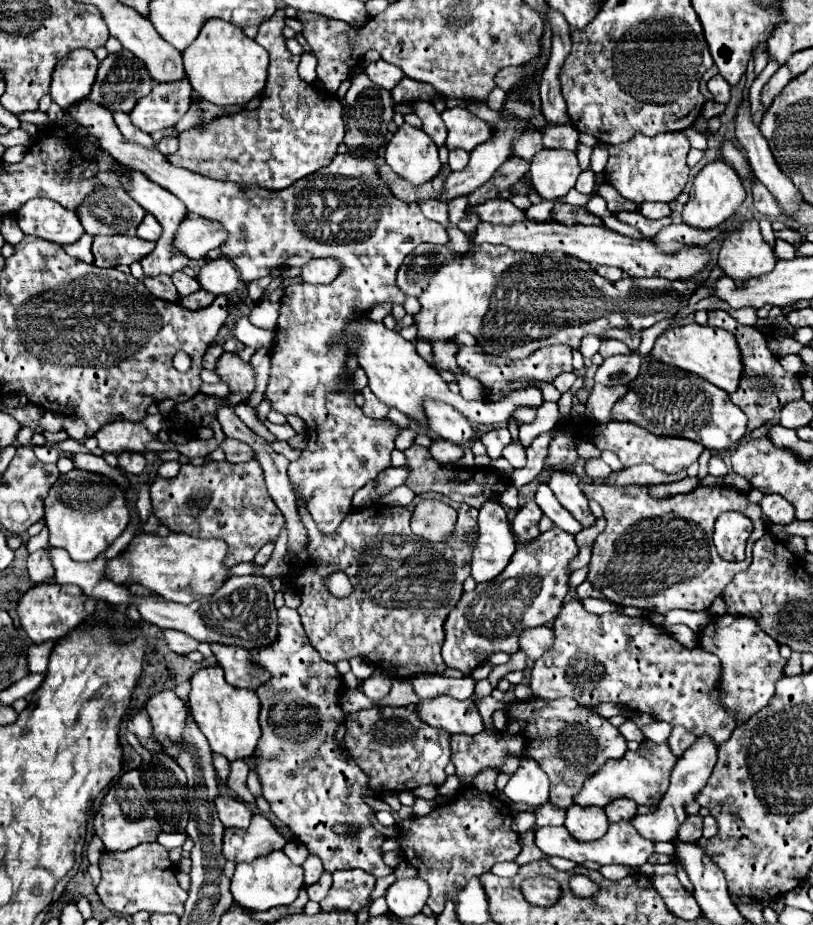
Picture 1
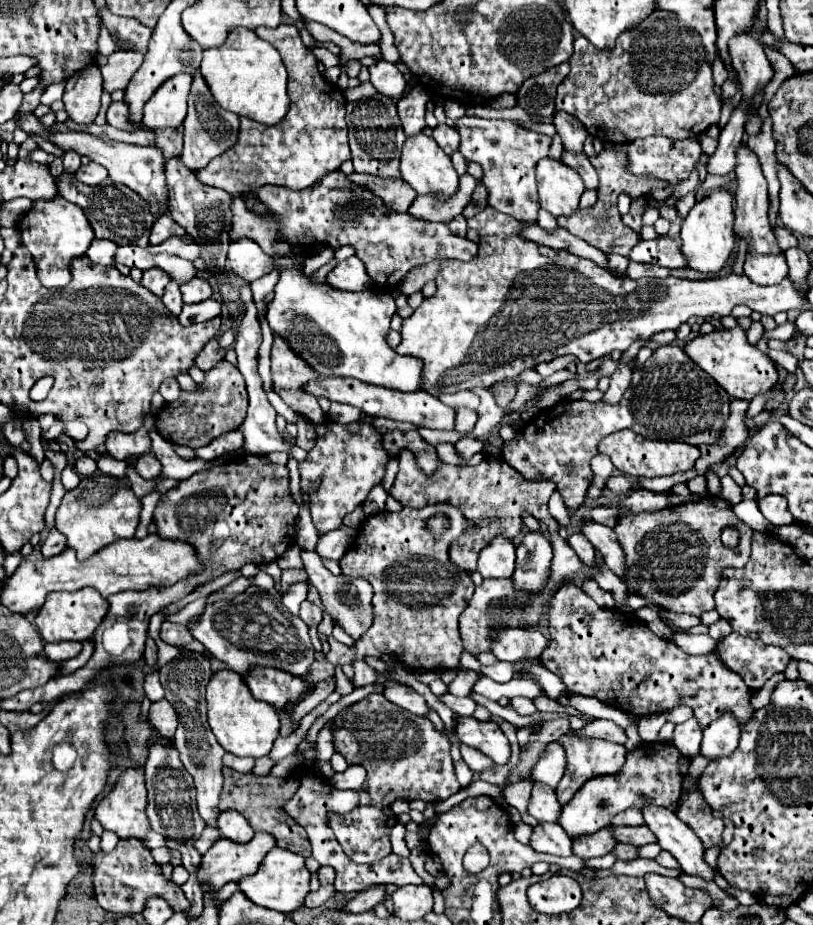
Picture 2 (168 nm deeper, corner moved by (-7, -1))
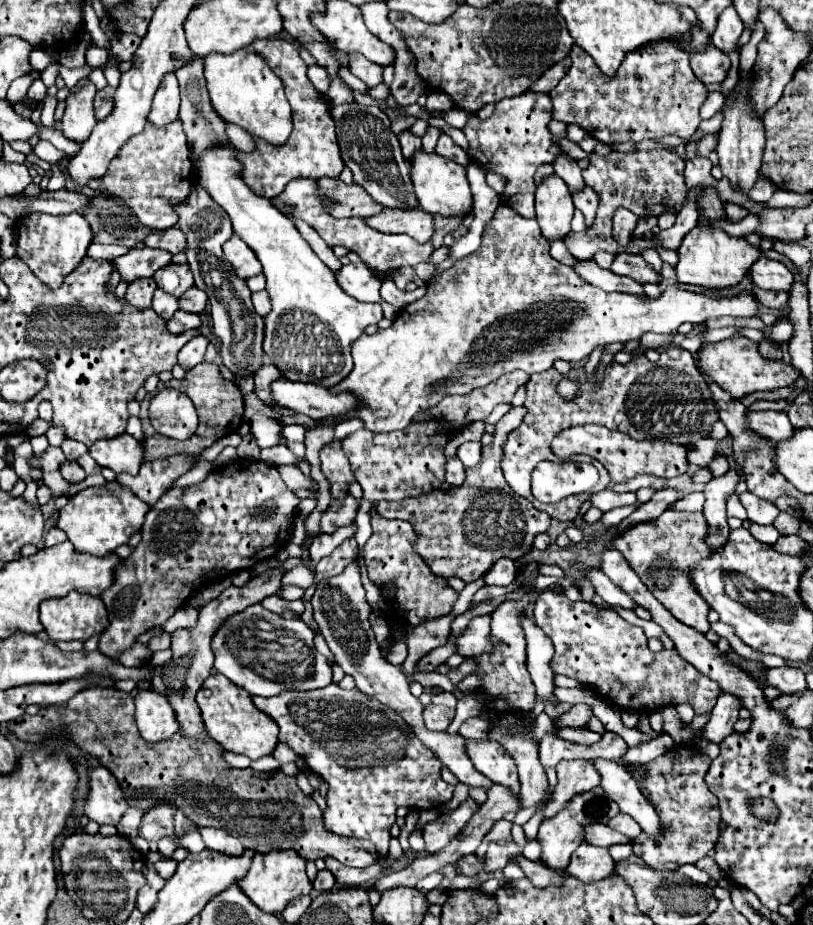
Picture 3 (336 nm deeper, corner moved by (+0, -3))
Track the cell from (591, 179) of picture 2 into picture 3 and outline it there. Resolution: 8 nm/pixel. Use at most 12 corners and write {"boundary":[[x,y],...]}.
{"boundary":[[586,184],[574,192],[574,206],[592,224],[598,194]]}

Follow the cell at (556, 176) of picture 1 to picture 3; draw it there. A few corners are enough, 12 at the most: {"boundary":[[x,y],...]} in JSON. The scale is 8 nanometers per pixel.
{"boundary":[[552,174],[536,186],[536,222],[544,238],[570,230],[574,204]]}

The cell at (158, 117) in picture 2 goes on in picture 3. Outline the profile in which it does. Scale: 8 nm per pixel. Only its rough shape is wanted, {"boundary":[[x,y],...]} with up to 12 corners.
{"boundary":[[174,74],[156,90],[148,122],[162,128],[176,120],[180,90]]}

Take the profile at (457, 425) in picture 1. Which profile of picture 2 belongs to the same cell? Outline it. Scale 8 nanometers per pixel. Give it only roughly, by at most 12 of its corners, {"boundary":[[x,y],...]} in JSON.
{"boundary":[[317,378],[303,390],[367,416],[453,430],[455,410],[421,390],[357,378]]}

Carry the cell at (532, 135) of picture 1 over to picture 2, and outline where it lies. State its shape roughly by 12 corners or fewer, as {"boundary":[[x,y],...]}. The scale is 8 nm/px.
{"boundary":[[457,120],[489,206],[537,222],[551,138],[511,120]]}

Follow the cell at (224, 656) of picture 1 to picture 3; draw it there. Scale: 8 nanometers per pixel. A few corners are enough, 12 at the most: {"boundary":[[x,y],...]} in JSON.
{"boundary":[[338,684],[252,702],[328,782],[324,826],[388,854],[452,798],[392,708]]}

